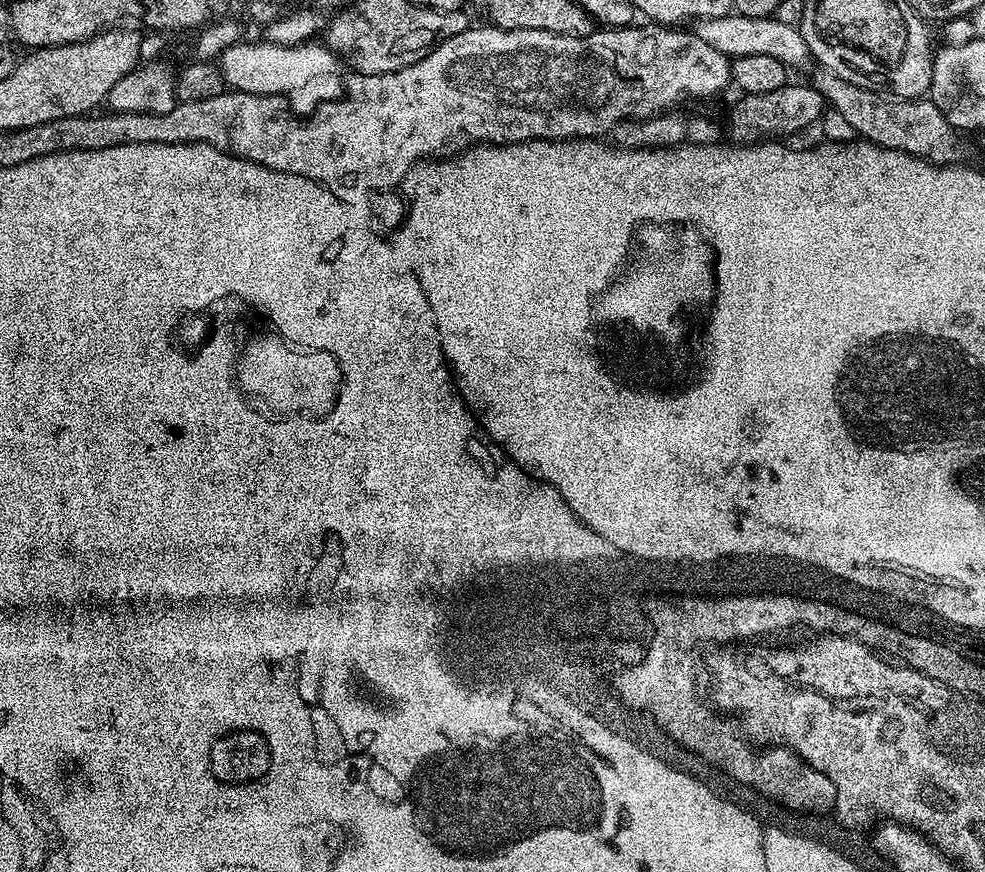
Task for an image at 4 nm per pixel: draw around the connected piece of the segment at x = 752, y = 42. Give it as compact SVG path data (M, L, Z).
M732 12L727 16L695 21L694 31L698 38L702 38L702 42L714 46L714 50L722 50L722 54L730 58L746 54L767 54L778 58L792 70L804 68L812 60L811 52L799 27L783 24L775 16L750 18L748 15Z

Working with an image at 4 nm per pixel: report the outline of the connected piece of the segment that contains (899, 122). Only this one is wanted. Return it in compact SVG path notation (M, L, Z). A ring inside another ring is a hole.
M817 67L815 71L816 73L810 77L813 87L824 95L825 101L831 107L832 104L836 107L837 114L856 131L853 133L857 137L883 148L902 150L911 156L920 156L932 164L963 165L967 161L964 160L968 156L968 148L964 145L965 137L952 127L931 98L889 98L874 88L854 86L854 82L838 78L838 74L834 74L828 68Z

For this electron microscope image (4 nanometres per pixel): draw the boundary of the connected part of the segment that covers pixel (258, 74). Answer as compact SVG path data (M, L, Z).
M267 42L246 43L231 45L218 57L223 83L234 92L245 92L251 96L284 96L288 92L296 92L299 88L306 87L311 80L320 80L323 76L330 75L336 64L338 65L336 53L320 42L292 46L278 46Z

